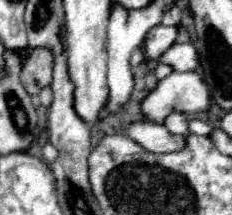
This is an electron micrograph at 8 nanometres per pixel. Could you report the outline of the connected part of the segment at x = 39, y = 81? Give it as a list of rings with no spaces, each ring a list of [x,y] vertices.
[[[45,48],[31,50],[23,72],[21,82],[29,94],[39,94],[41,88],[49,86],[53,78],[53,56]]]

